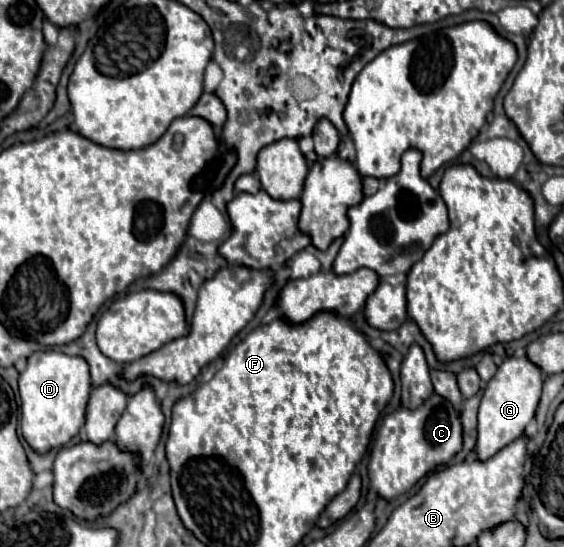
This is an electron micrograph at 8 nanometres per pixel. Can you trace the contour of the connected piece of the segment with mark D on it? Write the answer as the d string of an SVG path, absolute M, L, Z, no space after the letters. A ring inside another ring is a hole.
M40 350L28 356L24 372L20 372L22 398L22 436L36 452L48 452L70 442L84 424L84 412L92 390L88 364L82 356L68 356L54 350Z

